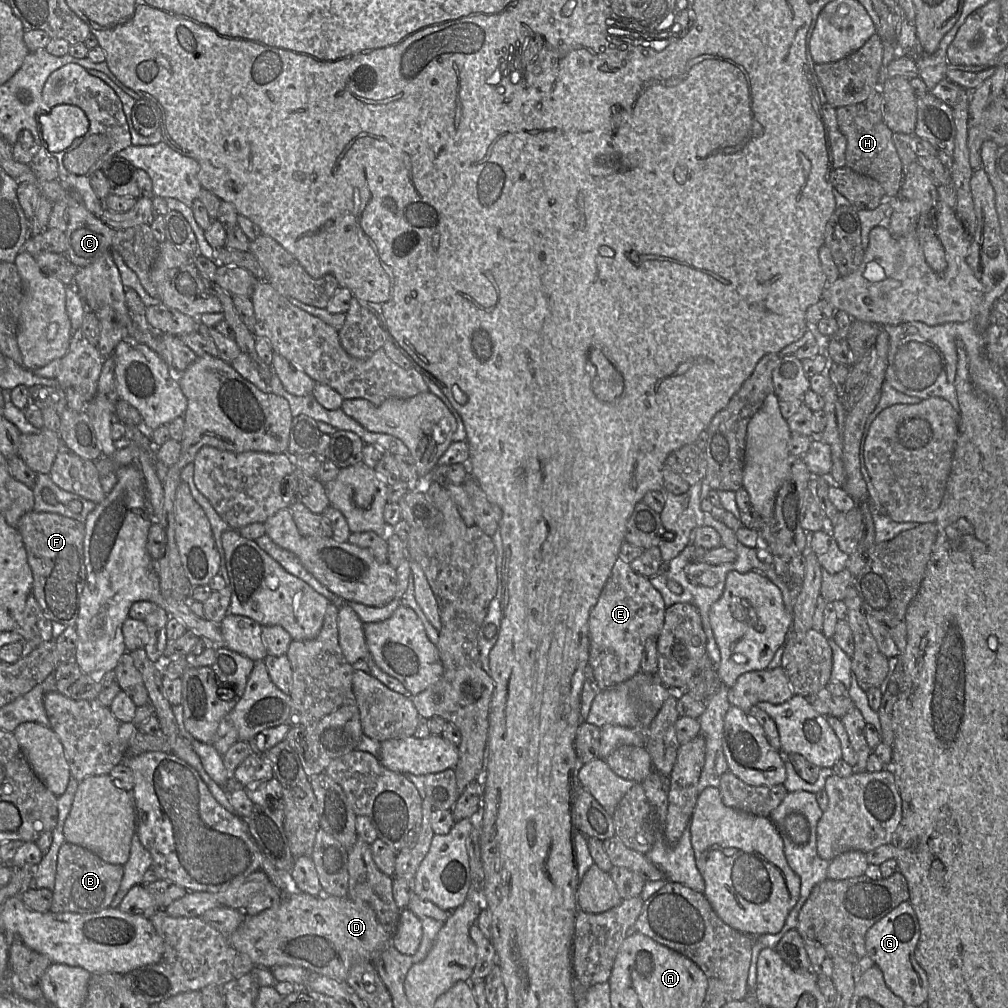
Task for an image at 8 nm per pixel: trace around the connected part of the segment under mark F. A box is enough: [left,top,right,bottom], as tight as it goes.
[17,510,86,627]

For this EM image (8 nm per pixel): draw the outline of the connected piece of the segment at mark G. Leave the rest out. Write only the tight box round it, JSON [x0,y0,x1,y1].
[865,902,928,1007]

